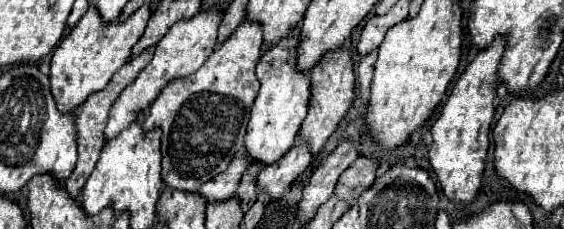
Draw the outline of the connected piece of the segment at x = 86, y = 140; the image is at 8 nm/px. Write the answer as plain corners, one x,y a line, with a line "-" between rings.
150,46
150,48
146,48
142,54
134,56
130,62
126,62
126,64
112,76
112,80
108,82
108,86
106,86
104,90
98,90
98,92
94,92
94,94
90,94
88,100
82,104
80,114
78,114
78,120
76,120
76,126
78,126
78,162
76,162
76,168
72,170
72,174
70,174
68,180
66,180
66,190
68,190
72,196
80,196
82,186
86,184
88,176
92,174
92,170
94,170
98,158
100,158
100,150
102,150
102,146
104,146
104,142
106,142
106,140
104,140
104,128
106,128
106,122
108,122
108,116
110,116
110,106
116,102
116,98
120,96
120,92
140,74
140,70
152,60
154,50
156,50
156,46

